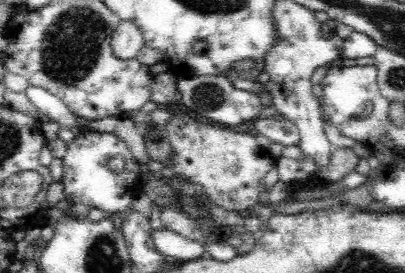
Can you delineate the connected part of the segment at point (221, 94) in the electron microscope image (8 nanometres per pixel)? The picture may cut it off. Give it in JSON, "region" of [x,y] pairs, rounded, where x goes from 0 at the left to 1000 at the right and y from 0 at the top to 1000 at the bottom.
{"region":[[[496,278],[442,289],[437,326],[449,337],[447,377],[472,410],[484,414],[494,443],[533,451],[533,458],[593,458],[607,443],[637,432],[647,414],[647,377],[627,337],[585,326],[563,286],[553,278]]]}

